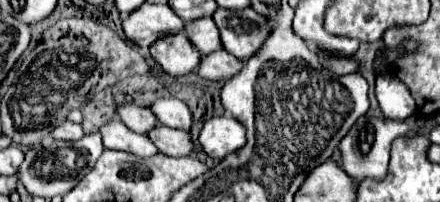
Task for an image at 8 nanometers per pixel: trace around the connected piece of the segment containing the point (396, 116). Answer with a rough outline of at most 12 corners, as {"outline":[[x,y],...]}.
{"outline":[[392,72],[376,78],[384,118],[404,122],[416,104]]}

